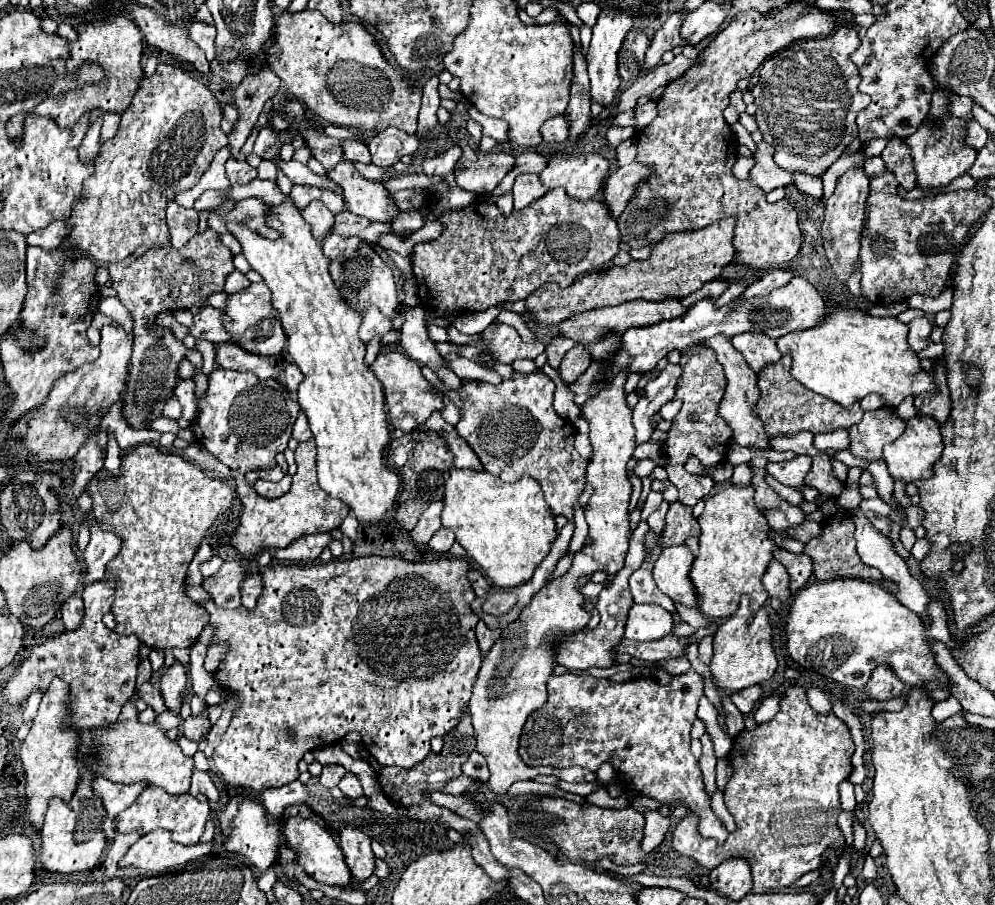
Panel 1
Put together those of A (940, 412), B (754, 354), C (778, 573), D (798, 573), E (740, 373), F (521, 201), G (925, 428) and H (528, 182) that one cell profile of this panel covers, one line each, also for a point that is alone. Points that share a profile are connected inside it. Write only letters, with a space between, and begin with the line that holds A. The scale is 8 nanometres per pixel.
A
B
C
D
E
F H
G

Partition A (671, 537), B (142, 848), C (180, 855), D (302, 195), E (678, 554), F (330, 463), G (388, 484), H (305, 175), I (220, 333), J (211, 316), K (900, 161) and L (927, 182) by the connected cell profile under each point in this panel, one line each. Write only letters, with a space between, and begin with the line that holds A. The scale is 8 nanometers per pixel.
A
B C
D
E
F G
H
I J
K
L

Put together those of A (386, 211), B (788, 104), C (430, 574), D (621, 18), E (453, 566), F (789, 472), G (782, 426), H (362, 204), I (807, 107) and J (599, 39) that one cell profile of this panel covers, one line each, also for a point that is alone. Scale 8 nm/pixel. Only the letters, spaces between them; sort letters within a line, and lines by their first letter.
A H
B I
C E
D J
F
G

